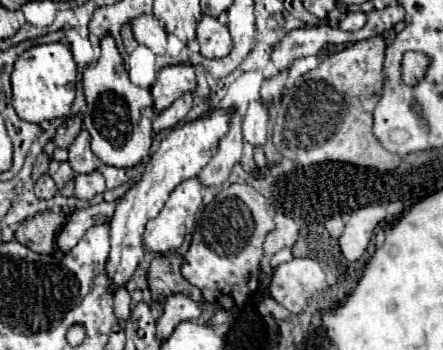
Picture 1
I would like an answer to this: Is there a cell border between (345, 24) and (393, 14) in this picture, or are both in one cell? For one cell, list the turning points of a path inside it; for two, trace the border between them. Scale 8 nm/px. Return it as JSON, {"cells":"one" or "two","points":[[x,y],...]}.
{"cells":"two","points":[[353,32],[360,30],[361,28],[363,28],[363,26],[365,26],[367,21],[367,12]]}

